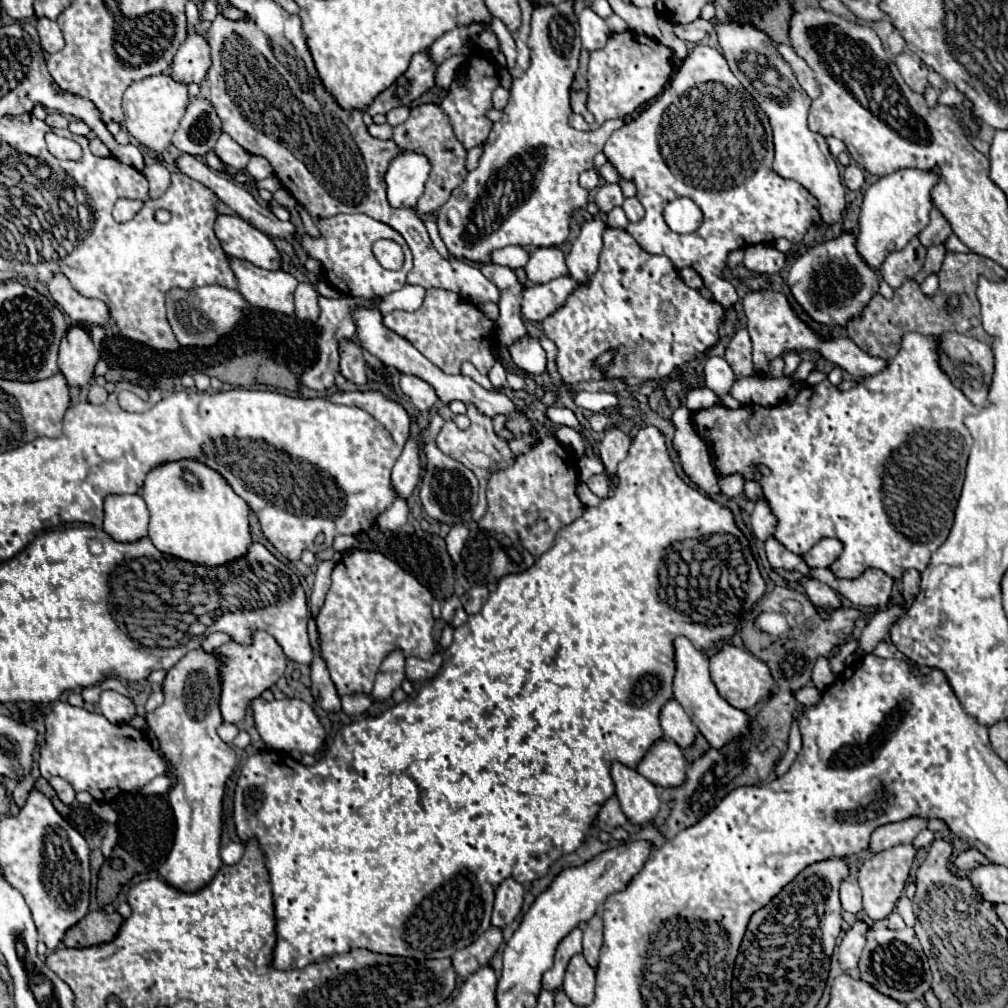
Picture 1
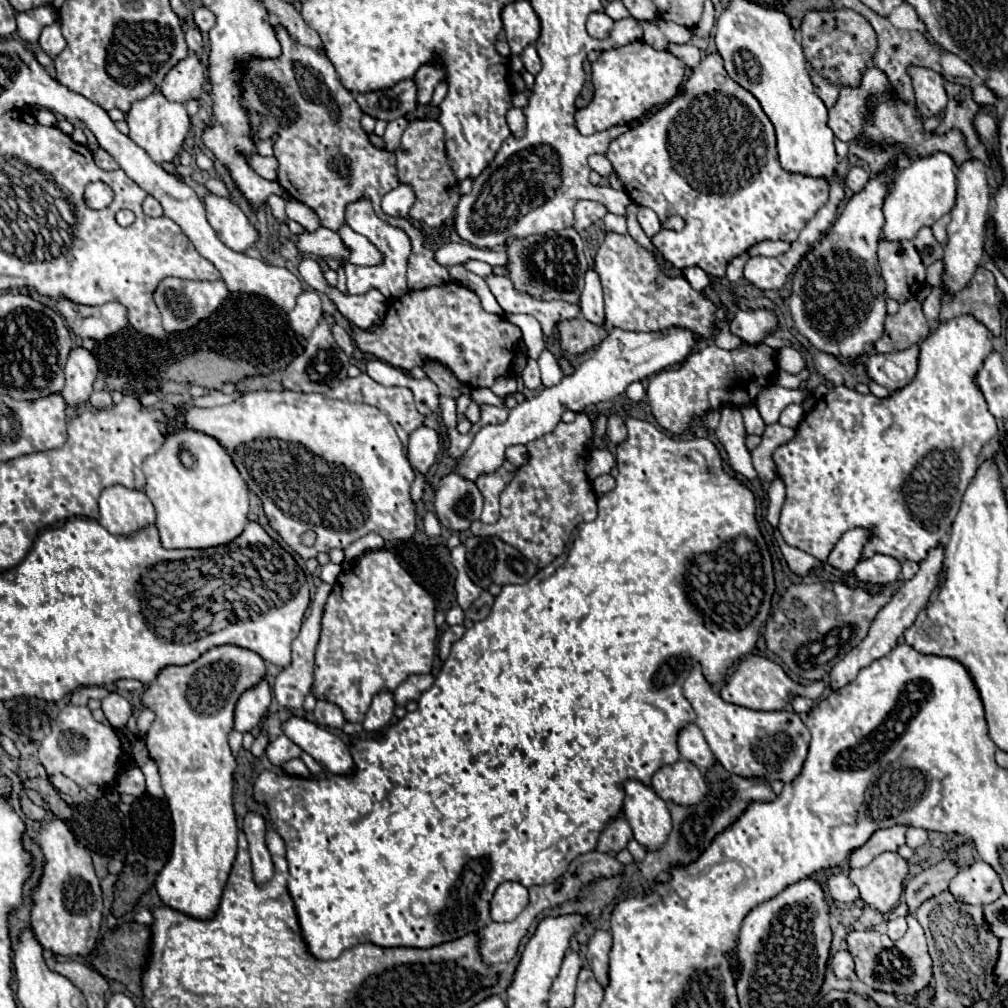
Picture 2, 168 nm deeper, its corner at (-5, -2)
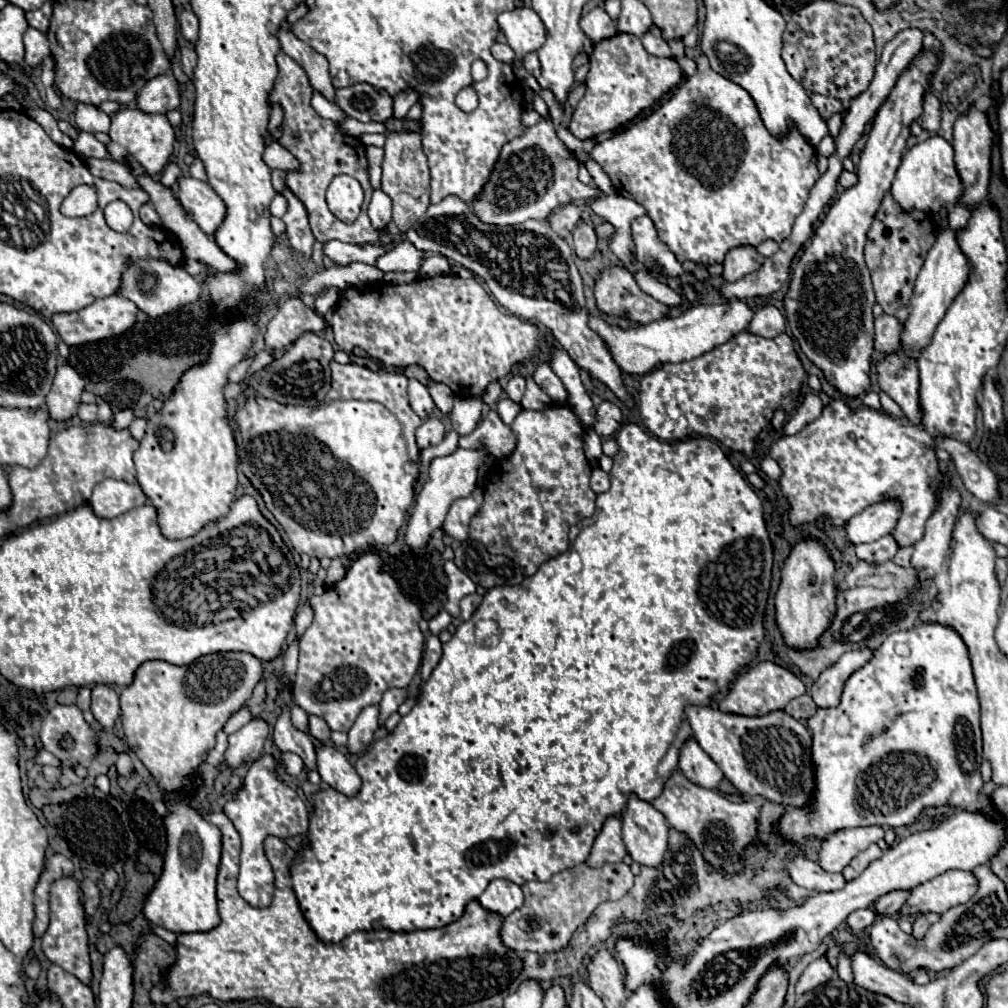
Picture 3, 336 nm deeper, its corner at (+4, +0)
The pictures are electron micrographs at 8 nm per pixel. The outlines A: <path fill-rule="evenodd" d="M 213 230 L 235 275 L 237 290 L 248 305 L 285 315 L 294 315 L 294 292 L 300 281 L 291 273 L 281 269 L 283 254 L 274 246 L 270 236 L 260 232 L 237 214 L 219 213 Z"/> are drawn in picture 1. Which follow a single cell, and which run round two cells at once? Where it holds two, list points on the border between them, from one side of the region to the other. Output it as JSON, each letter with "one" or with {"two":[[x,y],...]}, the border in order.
{"A":{"two":[[226,255],[248,259],[261,268],[280,269]]}}

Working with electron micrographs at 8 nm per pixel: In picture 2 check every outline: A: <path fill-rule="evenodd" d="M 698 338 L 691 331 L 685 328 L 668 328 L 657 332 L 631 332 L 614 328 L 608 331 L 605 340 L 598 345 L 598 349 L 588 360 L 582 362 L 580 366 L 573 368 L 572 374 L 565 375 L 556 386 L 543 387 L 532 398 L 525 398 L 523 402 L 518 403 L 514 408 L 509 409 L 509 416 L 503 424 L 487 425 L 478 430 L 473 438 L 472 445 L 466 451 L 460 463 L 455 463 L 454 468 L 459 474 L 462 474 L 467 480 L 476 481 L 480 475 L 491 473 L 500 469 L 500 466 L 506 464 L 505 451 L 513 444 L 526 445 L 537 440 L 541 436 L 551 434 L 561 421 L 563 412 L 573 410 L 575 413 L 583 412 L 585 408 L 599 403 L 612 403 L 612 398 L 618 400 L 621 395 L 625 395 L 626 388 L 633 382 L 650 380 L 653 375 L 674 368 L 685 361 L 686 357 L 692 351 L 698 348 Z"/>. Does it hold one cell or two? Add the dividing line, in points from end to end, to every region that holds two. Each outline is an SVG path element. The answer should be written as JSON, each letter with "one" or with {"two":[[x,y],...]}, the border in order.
{"A":"one"}

